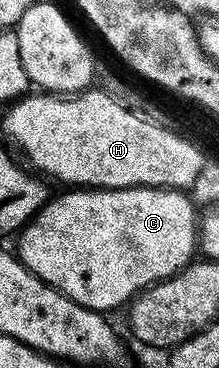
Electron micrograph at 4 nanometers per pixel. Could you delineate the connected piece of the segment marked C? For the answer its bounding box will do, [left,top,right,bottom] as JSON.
[16,188,196,314]

